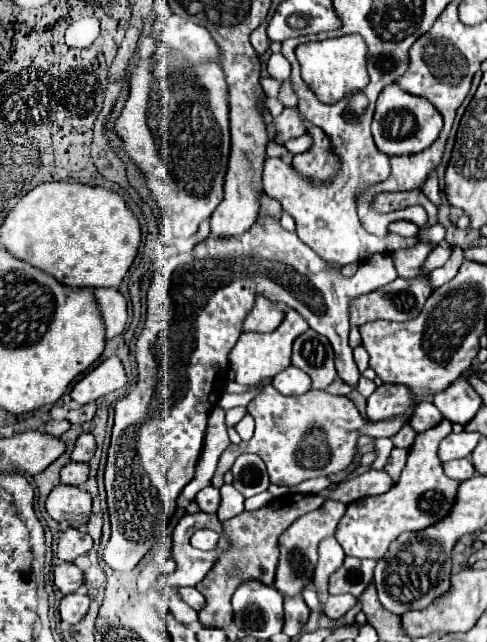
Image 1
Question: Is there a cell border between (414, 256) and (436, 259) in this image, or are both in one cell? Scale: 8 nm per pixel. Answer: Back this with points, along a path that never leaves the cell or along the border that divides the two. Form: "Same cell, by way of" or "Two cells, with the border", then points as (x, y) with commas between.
Two cells, with the border (425, 275), (425, 273), (422, 272), (421, 268), (423, 266), (423, 263), (427, 260), (427, 257), (431, 254), (431, 251), (433, 251), (434, 246)

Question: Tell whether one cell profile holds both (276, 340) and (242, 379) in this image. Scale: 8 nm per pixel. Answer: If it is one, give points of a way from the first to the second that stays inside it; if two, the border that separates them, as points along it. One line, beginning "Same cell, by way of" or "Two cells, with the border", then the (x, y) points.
Same cell, by way of (261, 355), (246, 378)

